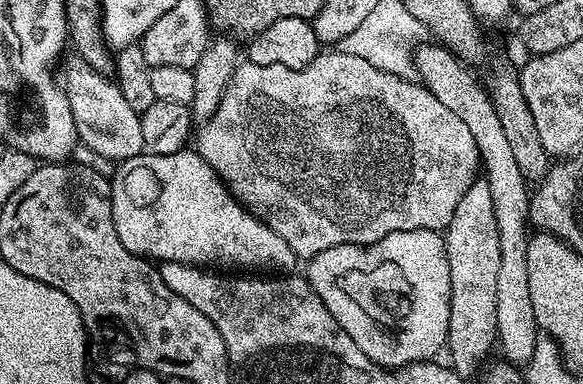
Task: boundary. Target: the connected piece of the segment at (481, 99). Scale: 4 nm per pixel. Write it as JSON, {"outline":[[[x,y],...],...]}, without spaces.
{"outline":[[[438,43],[426,44],[419,44],[413,54],[417,80],[426,86],[428,92],[436,95],[448,111],[460,115],[460,119],[468,123],[468,131],[472,131],[484,166],[484,180],[488,183],[488,191],[492,191],[492,211],[496,211],[496,231],[500,235],[500,269],[496,274],[496,341],[500,349],[502,345],[501,356],[511,365],[522,367],[532,359],[536,343],[540,340],[540,330],[532,311],[532,295],[528,295],[526,229],[532,193],[520,167],[516,167],[516,159],[512,159],[512,146],[508,139],[504,139],[504,127],[500,127],[500,115],[494,113],[489,94],[484,89],[482,91],[477,79],[466,70],[469,68],[449,49]]]}

